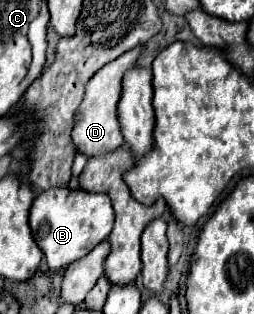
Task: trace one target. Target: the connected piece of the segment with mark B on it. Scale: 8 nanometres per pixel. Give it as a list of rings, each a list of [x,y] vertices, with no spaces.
[[[67,187],[49,189],[35,197],[29,213],[29,227],[35,243],[45,255],[49,271],[61,271],[107,239],[113,229],[113,207],[107,195],[93,195],[81,189],[71,191]]]

